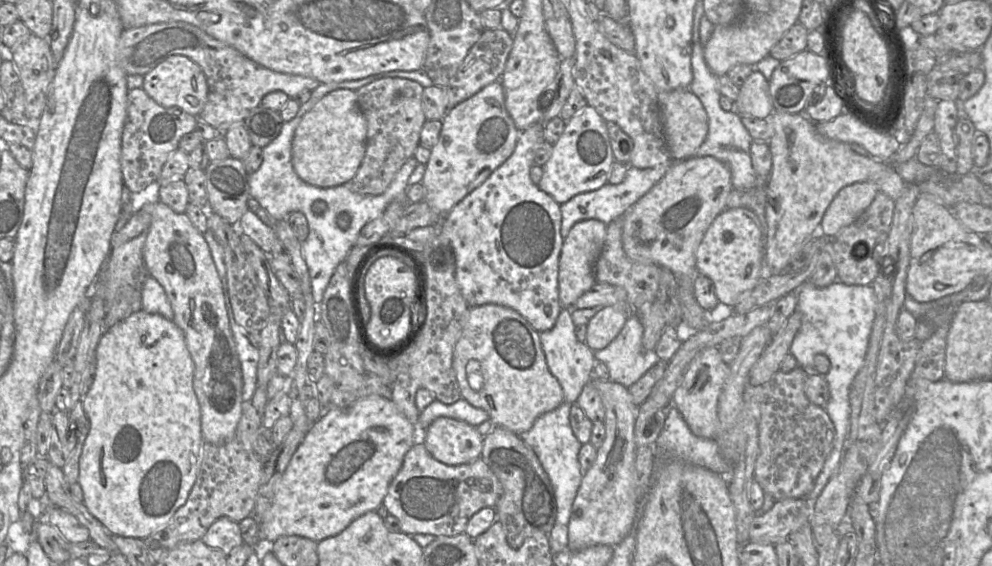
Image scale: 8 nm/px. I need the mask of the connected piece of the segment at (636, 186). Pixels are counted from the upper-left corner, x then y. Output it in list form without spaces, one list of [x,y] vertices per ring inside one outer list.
[[[671,159],[669,163],[644,169],[628,166],[626,175],[621,183],[610,184],[608,182],[596,190],[579,193],[561,204],[562,222],[560,233],[563,239],[567,237],[572,226],[581,220],[597,219],[608,226],[608,224],[617,217],[622,216],[632,204],[645,195],[665,175],[669,166],[674,161],[677,160]]]

